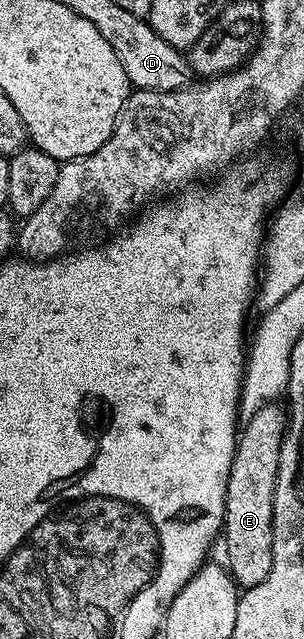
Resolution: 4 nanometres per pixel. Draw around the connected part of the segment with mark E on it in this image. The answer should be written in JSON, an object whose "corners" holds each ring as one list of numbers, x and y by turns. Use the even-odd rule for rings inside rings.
{"corners":[[274,401,265,403,257,413,249,416,238,436,232,465,228,473,226,504,224,505,220,535,226,541,226,552,228,553,228,561,225,566,234,578,234,582,242,589,260,585,260,581,264,581,264,577,268,577,268,569,272,569,272,537,274,536,272,501,274,500,274,486,278,476,278,454,280,453,284,430,284,411,283,408,281,411,277,405,278,403]]}

